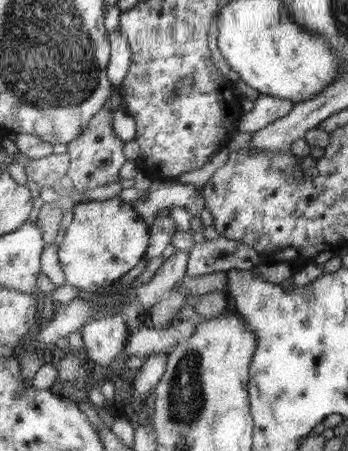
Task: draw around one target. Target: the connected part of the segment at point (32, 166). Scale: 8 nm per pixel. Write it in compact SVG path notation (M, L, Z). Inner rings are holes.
M53 153L39 159L30 159L24 168L29 180L35 181L40 188L51 188L60 184L63 176L67 174L69 157L67 153Z

